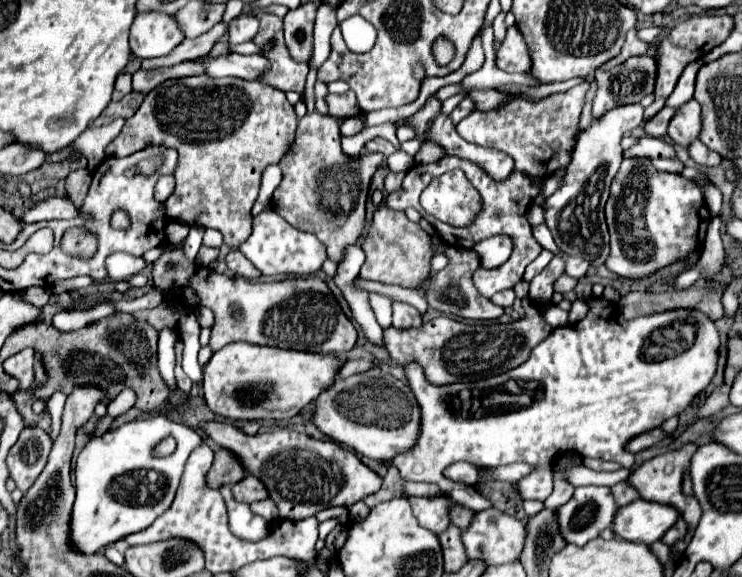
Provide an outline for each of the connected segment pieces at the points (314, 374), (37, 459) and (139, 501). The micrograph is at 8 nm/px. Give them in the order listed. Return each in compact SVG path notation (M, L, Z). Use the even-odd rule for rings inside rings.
M234 342L214 352L204 366L206 404L214 414L230 420L286 420L316 400L334 382L344 362L344 358L336 360L328 354Z
M26 426L18 438L18 442L10 448L6 466L10 470L10 478L16 482L16 488L26 492L34 480L40 476L48 462L48 454L52 450L52 440L48 432Z
M166 416L132 420L90 440L80 452L74 470L76 500L70 514L70 546L82 554L94 554L116 540L148 528L170 508L186 458L200 442L202 438L196 430ZM168 436L178 440L178 450L168 458L154 458L154 446Z

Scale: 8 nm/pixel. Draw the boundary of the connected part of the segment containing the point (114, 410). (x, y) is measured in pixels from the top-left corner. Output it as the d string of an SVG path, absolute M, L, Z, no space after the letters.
M125 388L107 406L107 414L109 414L113 418L116 418L120 414L124 414L132 407L134 407L135 401L136 401L136 395L134 391L129 388Z

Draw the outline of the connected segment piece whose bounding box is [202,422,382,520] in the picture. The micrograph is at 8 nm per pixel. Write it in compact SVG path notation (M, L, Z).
M206 422L204 432L220 446L230 450L250 476L258 476L268 496L274 500L280 518L302 520L316 516L330 506L346 506L360 502L382 486L382 478L364 466L354 452L330 440L316 440L292 428L278 428L272 432L248 436L238 426L226 422Z

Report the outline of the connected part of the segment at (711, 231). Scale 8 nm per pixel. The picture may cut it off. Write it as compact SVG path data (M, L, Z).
M714 216L712 222L710 222L710 226L708 226L706 244L702 246L702 258L700 258L700 262L698 262L692 270L680 274L680 276L674 280L674 282L678 284L678 288L688 288L688 286L694 284L698 278L714 276L714 274L718 274L718 272L722 270L722 266L724 266L724 256L726 256L724 244L722 244L722 238L720 238L722 226L724 226L722 218L720 218L720 216Z

